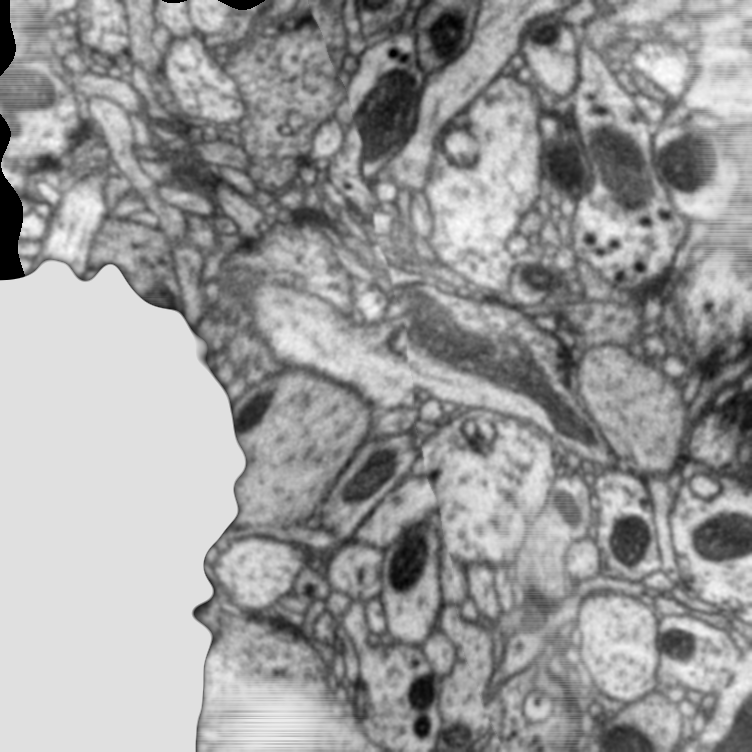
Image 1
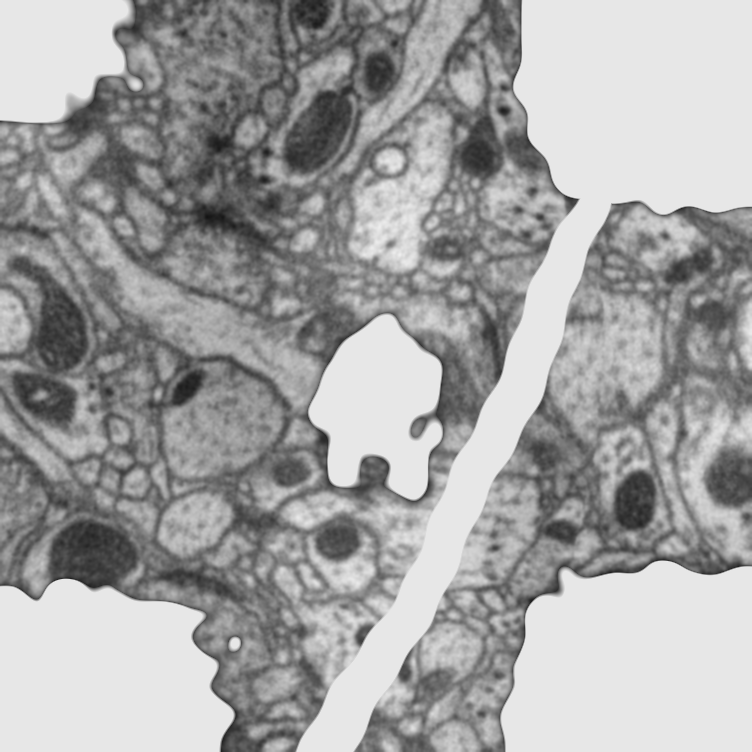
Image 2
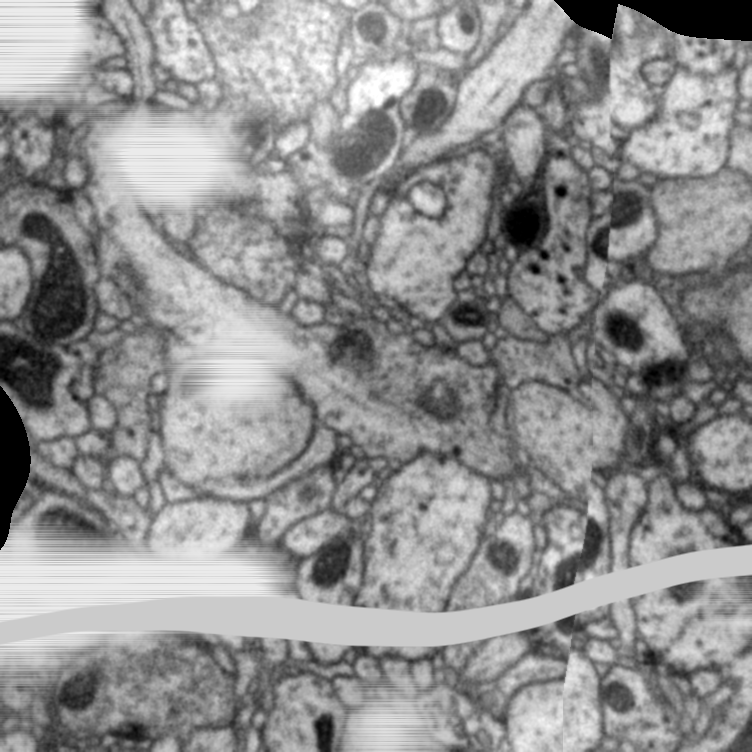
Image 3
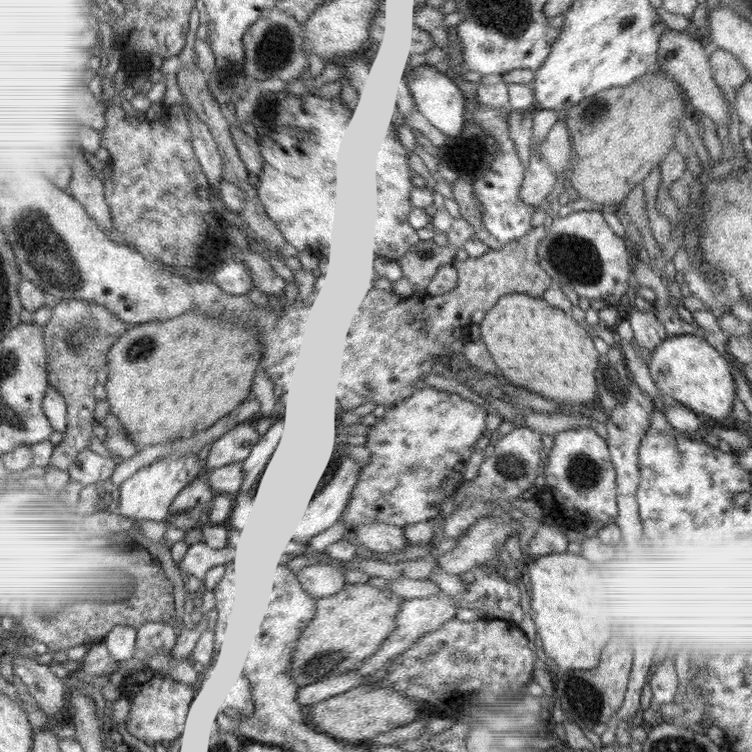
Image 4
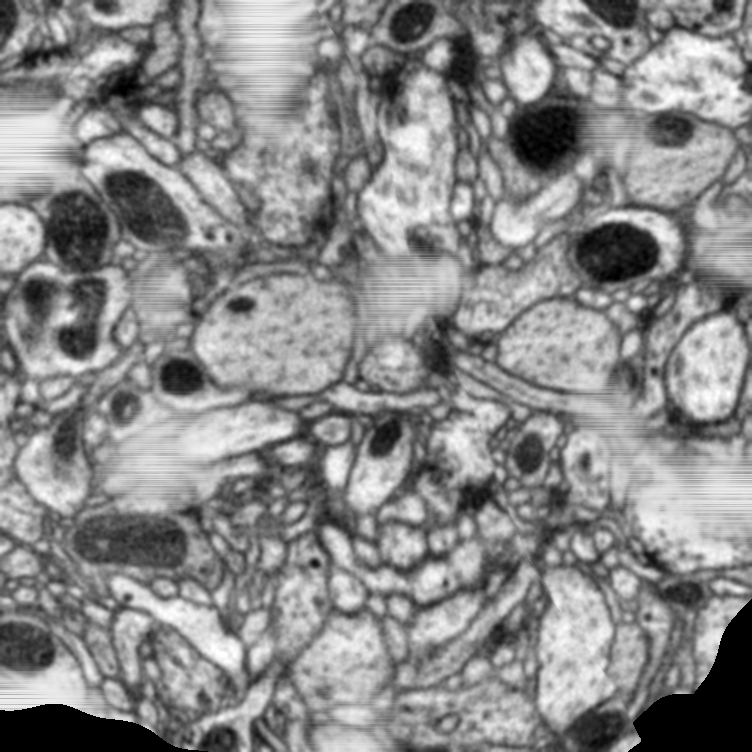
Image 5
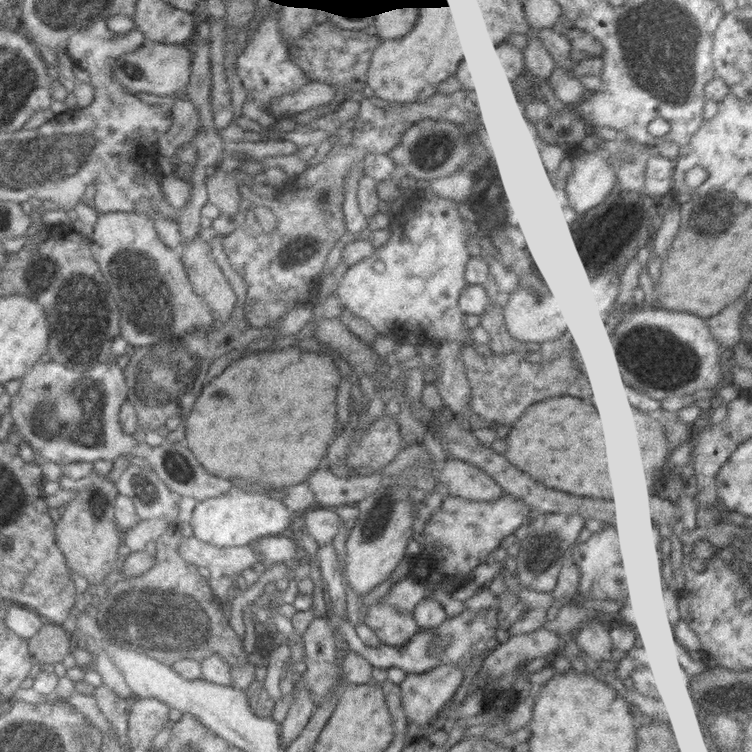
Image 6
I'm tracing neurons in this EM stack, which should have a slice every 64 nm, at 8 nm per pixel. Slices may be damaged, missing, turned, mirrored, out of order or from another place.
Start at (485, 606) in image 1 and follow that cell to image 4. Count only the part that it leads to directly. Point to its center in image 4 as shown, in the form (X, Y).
(384, 539)

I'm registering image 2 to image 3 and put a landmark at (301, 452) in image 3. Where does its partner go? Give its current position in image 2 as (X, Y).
(280, 440)

